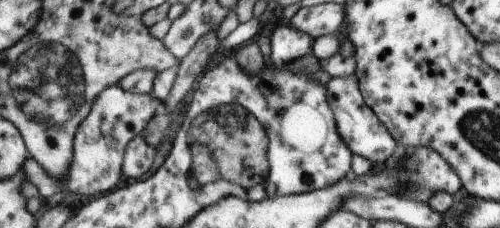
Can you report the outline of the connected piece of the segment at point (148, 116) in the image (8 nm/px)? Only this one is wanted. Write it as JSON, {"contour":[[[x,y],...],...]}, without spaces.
{"contour":[[[119,84],[110,86],[99,95],[93,105],[92,113],[76,133],[75,160],[72,162],[68,176],[54,177],[33,157],[29,157],[23,167],[26,177],[45,198],[59,193],[100,196],[113,191],[111,189],[121,181],[121,175],[124,175],[124,158],[129,143],[143,134],[151,119],[158,113],[158,107],[162,106],[163,103],[152,94],[141,96],[125,92]]]}

